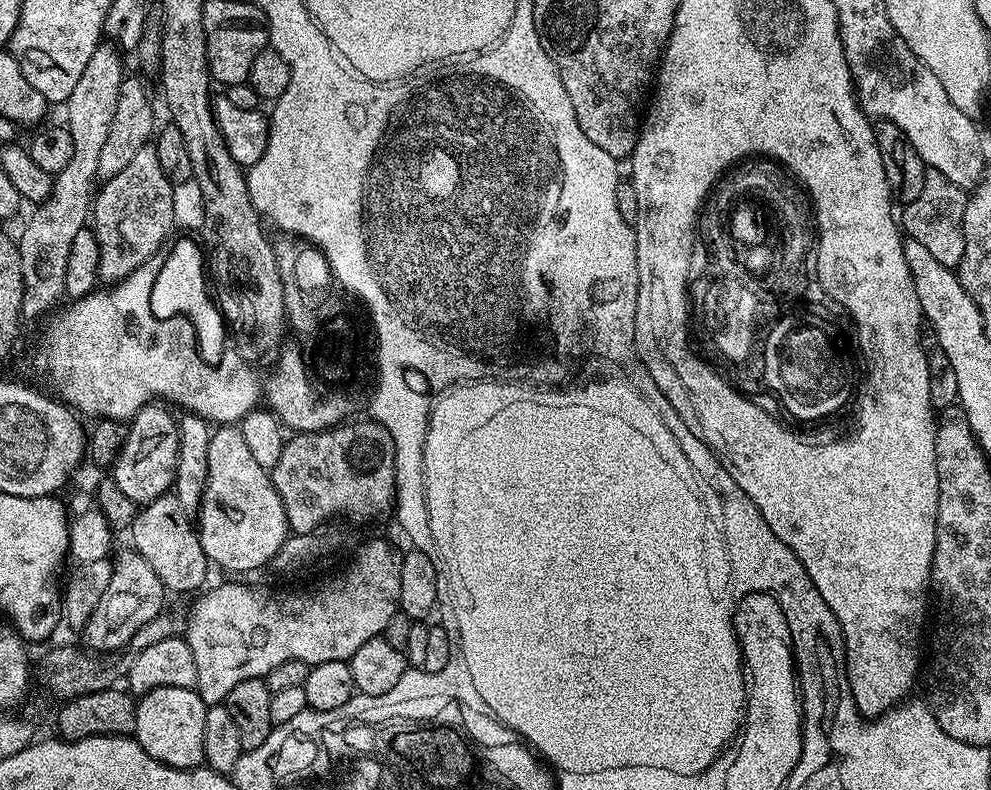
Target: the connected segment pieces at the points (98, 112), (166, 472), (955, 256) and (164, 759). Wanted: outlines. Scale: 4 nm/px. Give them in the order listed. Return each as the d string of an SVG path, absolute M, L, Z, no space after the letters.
M101 43L86 64L82 78L78 78L74 94L70 94L66 102L66 127L70 130L70 138L74 138L74 154L69 164L55 173L52 193L48 199L31 209L32 217L25 222L24 229L18 235L24 283L22 312L25 317L40 316L43 312L50 311L59 302L60 296L65 295L66 262L70 259L70 245L78 230L82 230L89 223L94 185L98 180L98 157L102 154L102 145L106 143L106 134L110 134L114 110L118 110L120 87L126 75L120 59L121 53L111 43Z
M149 402L132 417L124 444L121 445L120 452L110 469L111 480L118 482L118 487L130 497L130 502L134 502L137 506L154 502L154 498L165 495L176 483L176 455L180 435L176 432L177 417L171 416L164 408L167 407L156 402Z
M928 170L924 174L922 194L903 205L902 228L907 239L919 242L933 258L938 258L938 262L942 262L942 266L950 269L955 269L959 265L964 249L962 222L965 199L965 189L954 186L950 178L942 178L942 174Z
M162 686L155 688L139 697L136 700L136 730L134 739L142 746L142 750L146 750L146 754L150 754L150 758L158 758L158 762L162 762L166 766L174 766L175 768L199 768L204 764L204 743L202 737L206 734L206 710L208 705L202 702L202 698L198 695L195 688L179 688L178 686Z

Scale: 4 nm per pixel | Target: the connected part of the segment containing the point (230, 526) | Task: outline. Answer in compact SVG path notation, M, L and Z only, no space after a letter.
M220 426L210 438L210 466L206 474L206 490L198 513L198 531L202 550L209 561L228 572L252 572L255 568L271 565L278 550L290 535L286 510L278 490L274 490L269 469L258 466L250 455L246 441L242 439L239 427Z

